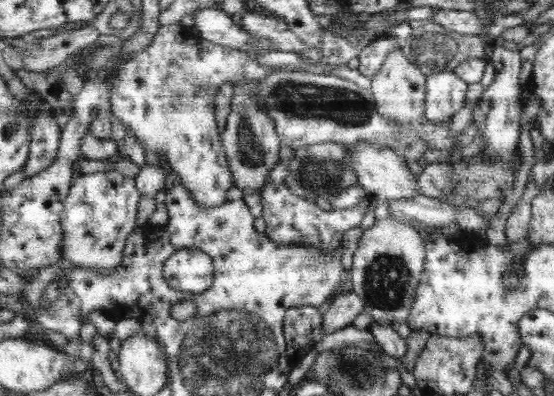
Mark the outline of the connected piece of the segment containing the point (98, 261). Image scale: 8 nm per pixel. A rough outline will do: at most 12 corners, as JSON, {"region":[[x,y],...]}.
{"region":[[134,177],[72,181],[63,259],[109,274],[135,230]]}

